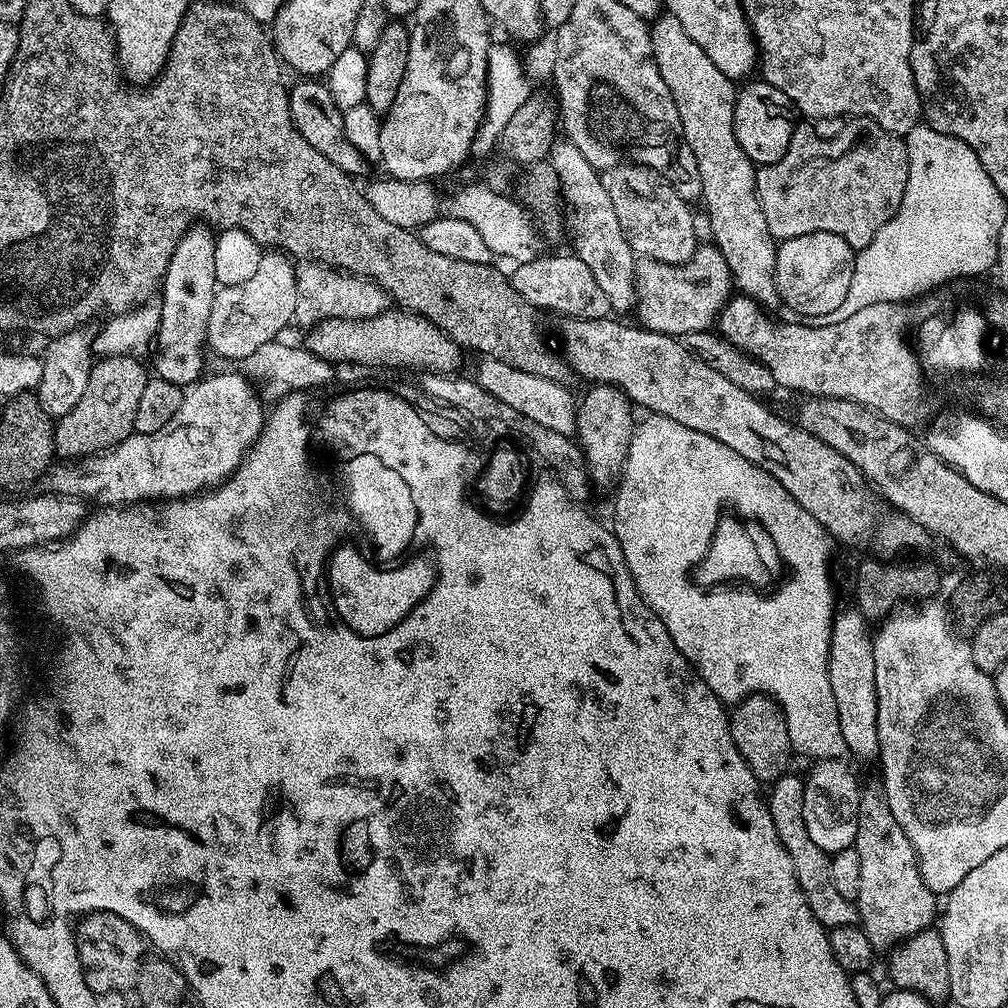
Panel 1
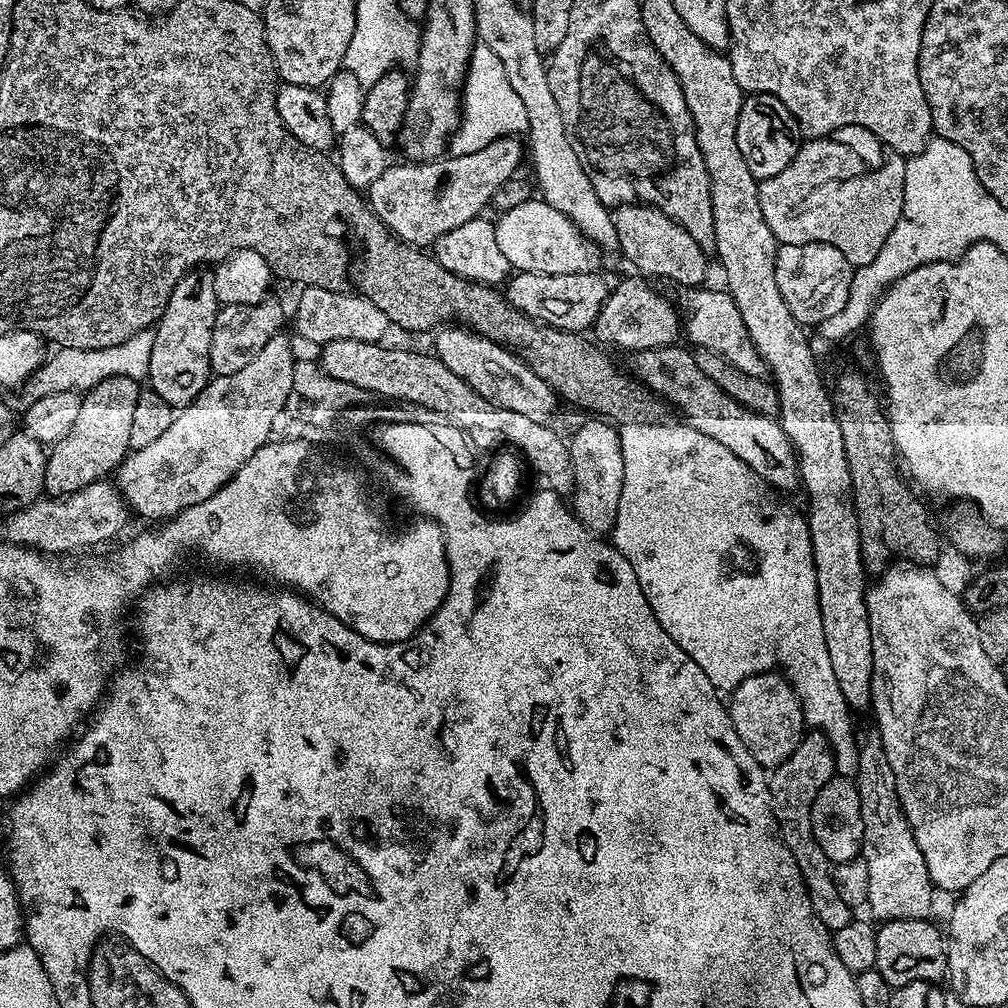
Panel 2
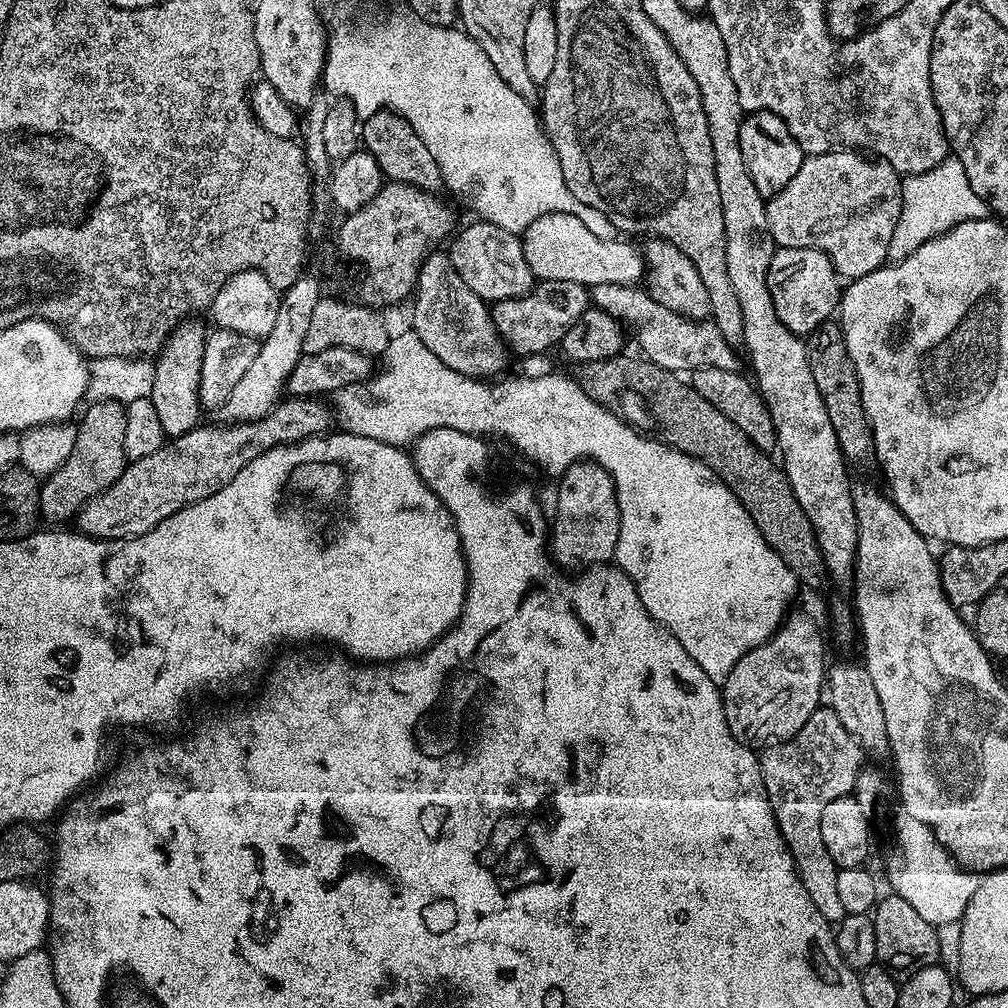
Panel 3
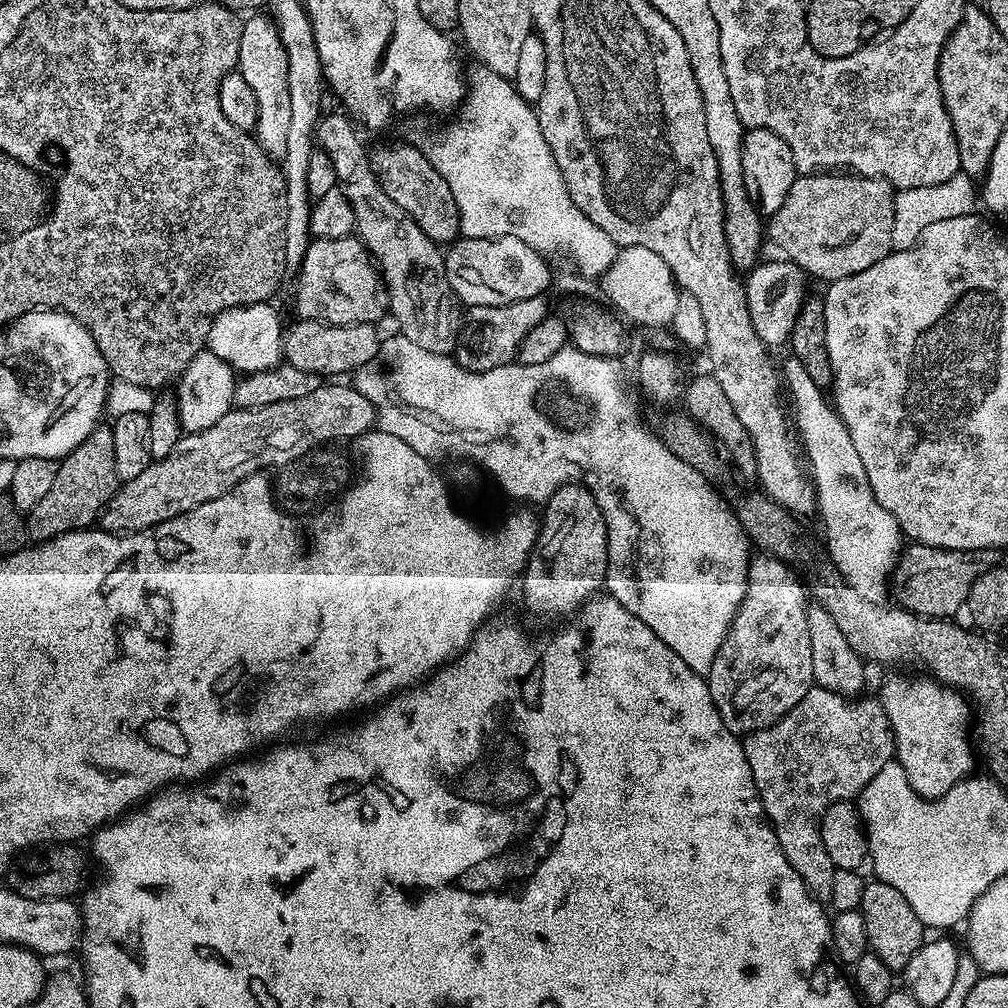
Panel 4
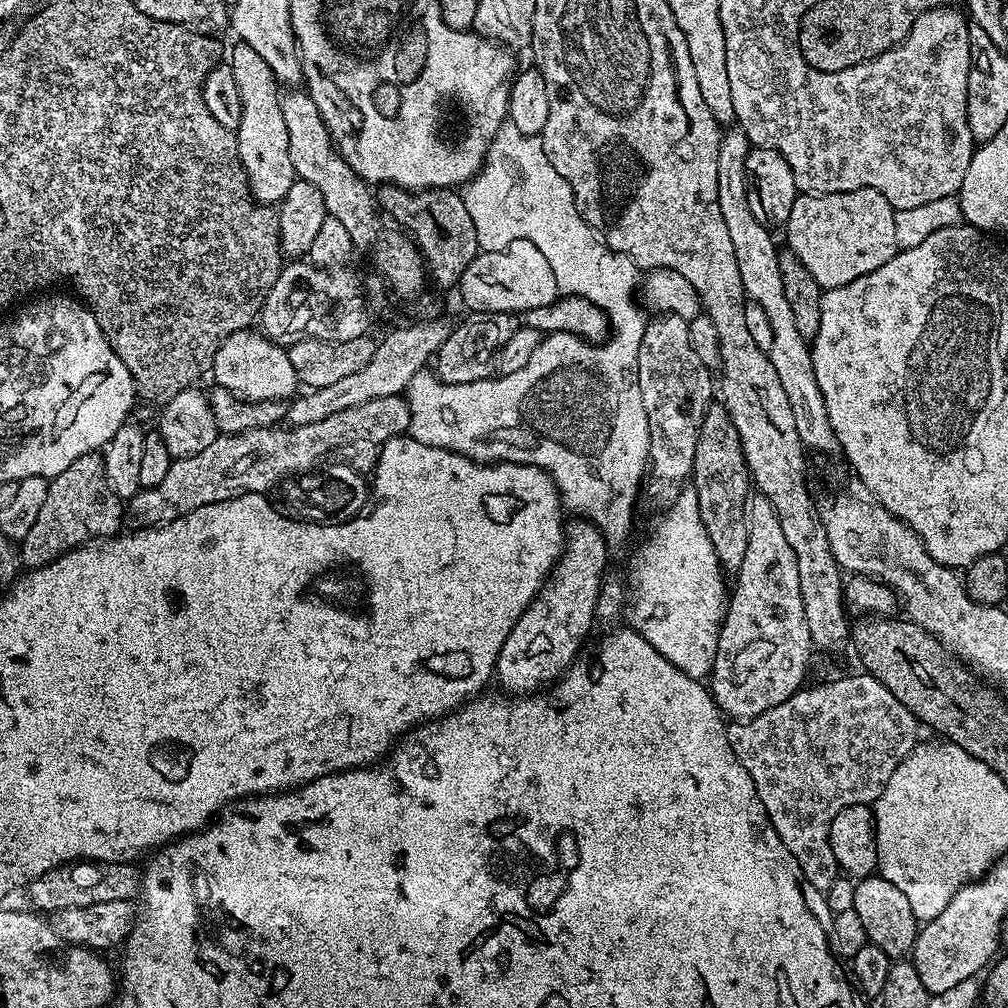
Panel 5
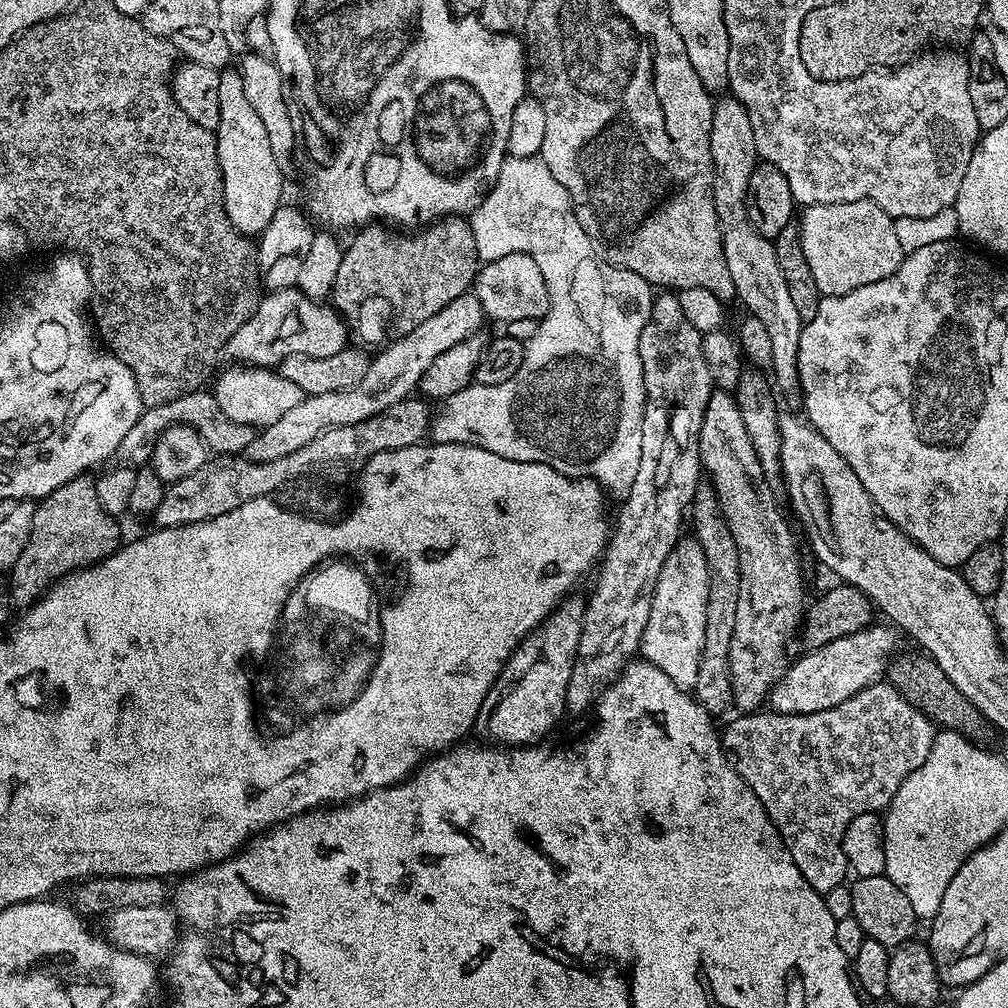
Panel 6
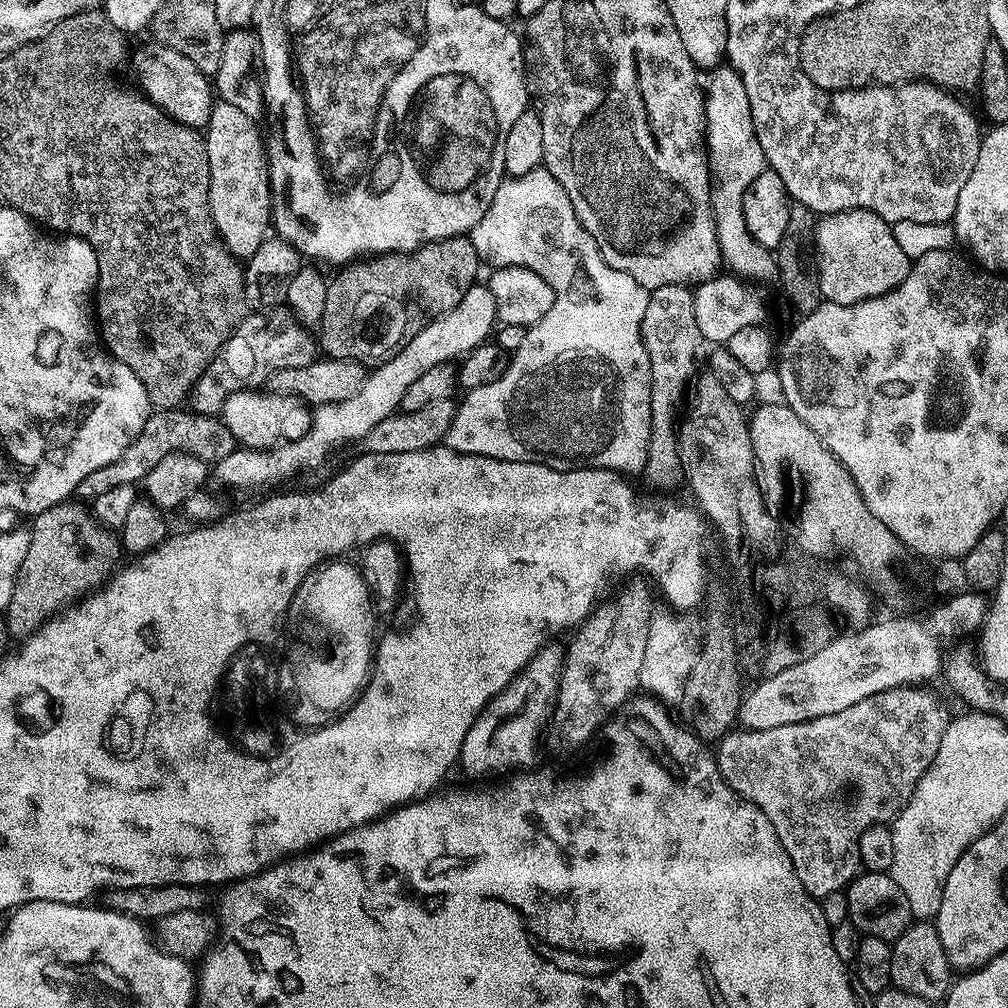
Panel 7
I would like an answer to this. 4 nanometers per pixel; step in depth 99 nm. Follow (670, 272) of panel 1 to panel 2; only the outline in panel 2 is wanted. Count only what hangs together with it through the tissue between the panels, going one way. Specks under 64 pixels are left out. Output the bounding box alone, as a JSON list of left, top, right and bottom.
[594,278,682,352]

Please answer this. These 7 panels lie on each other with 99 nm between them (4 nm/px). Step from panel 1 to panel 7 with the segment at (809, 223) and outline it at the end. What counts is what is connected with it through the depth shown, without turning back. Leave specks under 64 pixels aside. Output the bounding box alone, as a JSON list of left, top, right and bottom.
[816,211,912,304]

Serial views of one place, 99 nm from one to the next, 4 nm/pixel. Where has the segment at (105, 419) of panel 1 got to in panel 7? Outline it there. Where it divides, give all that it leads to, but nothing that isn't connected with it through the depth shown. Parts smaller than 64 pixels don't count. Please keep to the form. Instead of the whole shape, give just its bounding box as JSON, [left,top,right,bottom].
[6,502,122,637]

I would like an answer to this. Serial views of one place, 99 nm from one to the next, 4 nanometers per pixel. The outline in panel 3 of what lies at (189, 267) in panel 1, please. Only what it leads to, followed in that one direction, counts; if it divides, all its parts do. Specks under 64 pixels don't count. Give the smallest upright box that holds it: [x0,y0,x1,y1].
[150,318,206,438]

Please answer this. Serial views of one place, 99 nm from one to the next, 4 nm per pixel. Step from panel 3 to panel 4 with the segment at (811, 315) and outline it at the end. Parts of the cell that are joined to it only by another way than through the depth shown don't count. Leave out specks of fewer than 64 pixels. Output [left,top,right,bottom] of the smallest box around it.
[743,258,809,350]

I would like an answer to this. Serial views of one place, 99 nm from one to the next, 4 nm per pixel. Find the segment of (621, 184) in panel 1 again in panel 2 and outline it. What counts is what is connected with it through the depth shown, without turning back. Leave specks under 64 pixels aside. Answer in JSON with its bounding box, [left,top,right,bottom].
[613,203,708,286]

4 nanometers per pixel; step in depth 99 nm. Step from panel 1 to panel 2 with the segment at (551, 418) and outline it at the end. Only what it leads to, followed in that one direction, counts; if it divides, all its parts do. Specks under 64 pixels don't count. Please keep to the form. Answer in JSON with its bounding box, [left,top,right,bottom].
[435,324,558,424]

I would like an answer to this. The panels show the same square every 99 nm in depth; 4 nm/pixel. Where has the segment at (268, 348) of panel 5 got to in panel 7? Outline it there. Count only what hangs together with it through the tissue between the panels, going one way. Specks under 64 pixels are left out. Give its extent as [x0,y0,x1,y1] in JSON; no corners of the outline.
[222,390,313,450]

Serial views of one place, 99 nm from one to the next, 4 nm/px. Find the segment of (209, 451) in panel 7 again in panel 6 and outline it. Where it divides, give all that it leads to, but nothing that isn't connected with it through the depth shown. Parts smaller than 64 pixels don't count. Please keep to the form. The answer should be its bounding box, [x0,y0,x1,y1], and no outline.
[116,390,257,466]

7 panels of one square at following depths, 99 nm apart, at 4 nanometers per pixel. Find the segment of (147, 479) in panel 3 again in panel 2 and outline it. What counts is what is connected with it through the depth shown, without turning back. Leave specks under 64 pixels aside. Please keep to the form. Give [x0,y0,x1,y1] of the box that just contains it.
[3,479,130,554]

